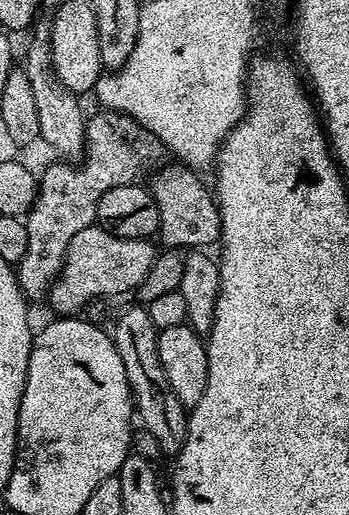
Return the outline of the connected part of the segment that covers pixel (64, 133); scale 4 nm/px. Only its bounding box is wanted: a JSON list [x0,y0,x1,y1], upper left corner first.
[21,21,88,161]

